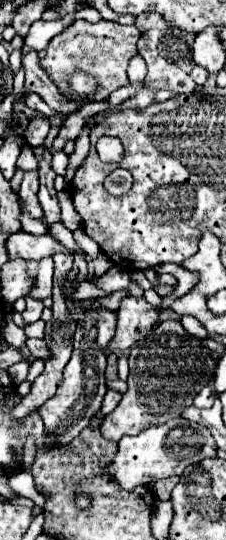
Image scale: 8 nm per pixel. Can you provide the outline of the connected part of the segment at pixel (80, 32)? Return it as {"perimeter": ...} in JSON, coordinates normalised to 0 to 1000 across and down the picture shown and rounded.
{"perimeter":[[[332,37],[296,56],[226,70],[217,85],[190,93],[173,119],[208,133],[208,141],[252,156],[252,163],[279,167],[288,178],[296,178],[296,148],[314,133],[367,130],[429,144],[438,178],[465,178],[473,183],[518,163],[571,156],[562,122],[571,111],[606,100],[615,67],[624,59],[588,44],[544,48],[527,41],[482,41],[482,37],[438,37],[429,44],[403,44],[385,37]]]}

